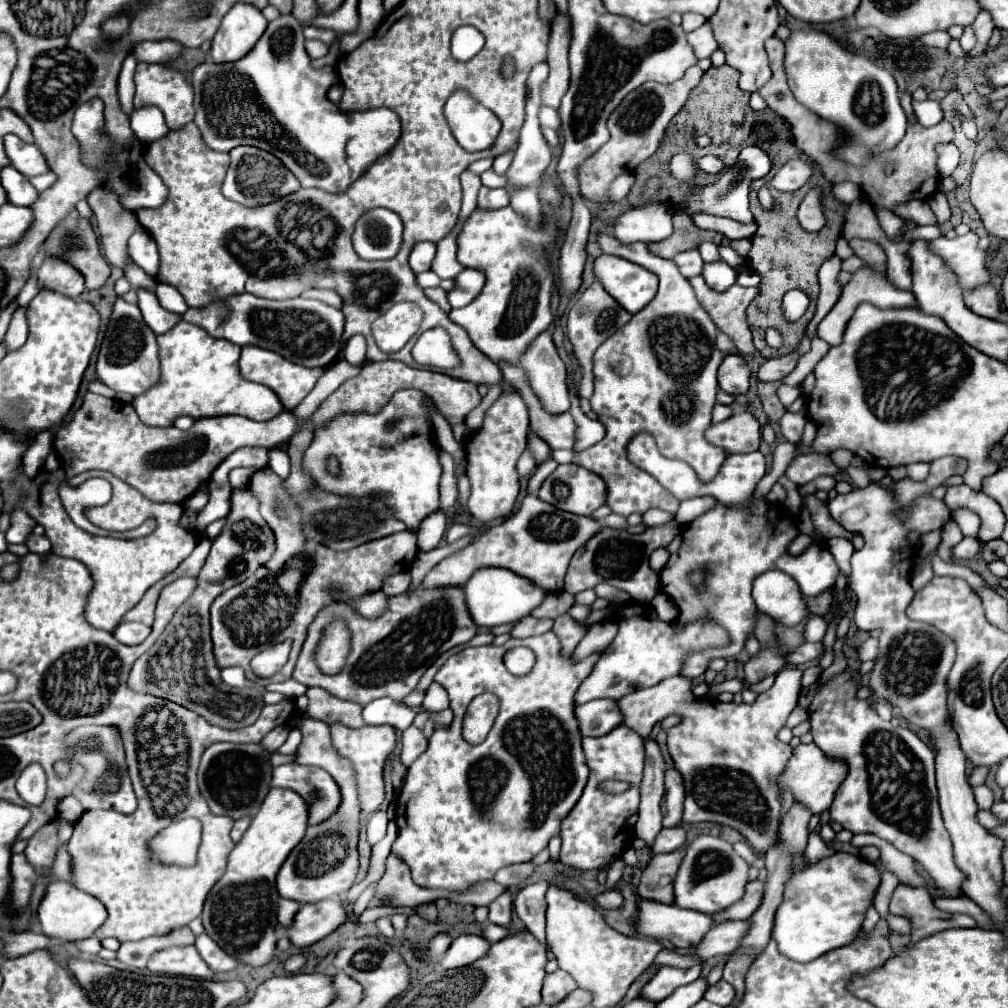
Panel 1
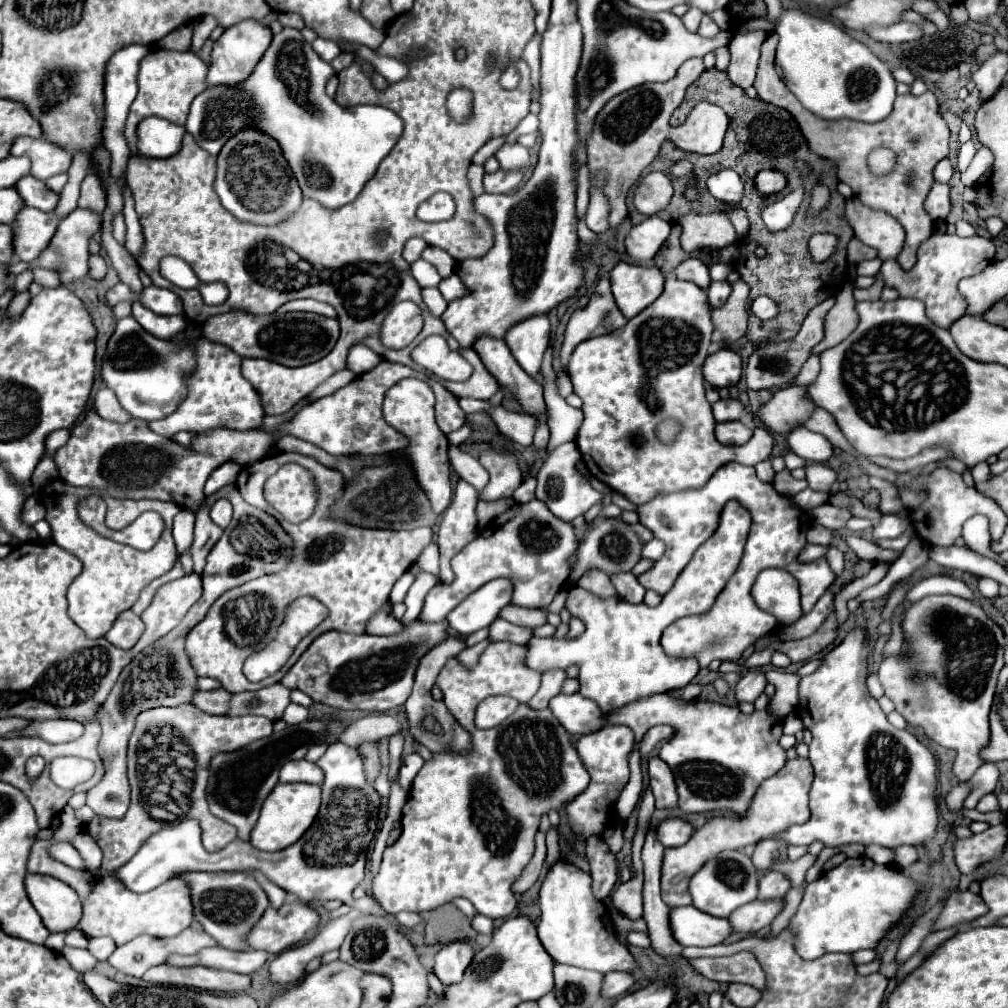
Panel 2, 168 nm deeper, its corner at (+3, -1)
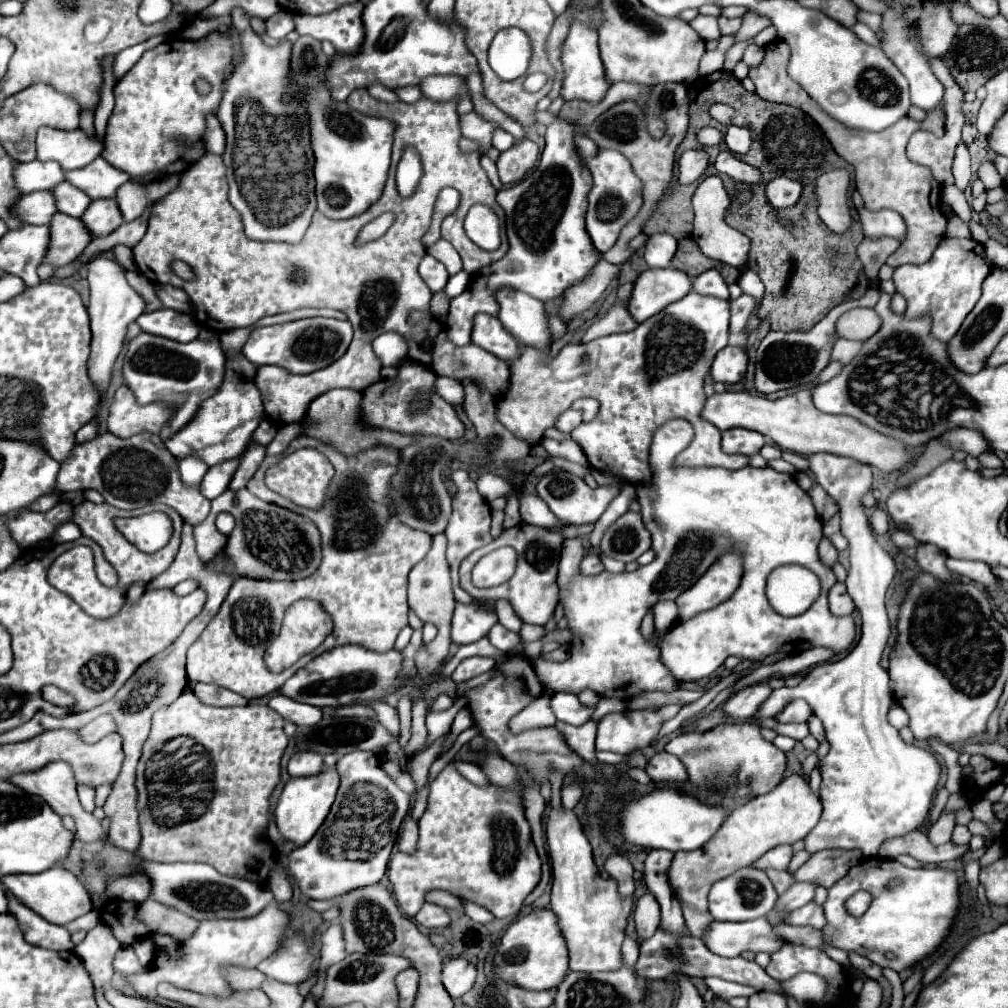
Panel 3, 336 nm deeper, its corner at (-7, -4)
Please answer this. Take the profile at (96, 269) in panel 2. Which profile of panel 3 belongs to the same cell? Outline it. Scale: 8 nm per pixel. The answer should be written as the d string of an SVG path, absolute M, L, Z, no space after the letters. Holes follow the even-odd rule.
M125 271L125 279L147 301L147 311L155 311L155 309L163 307L153 291L153 283L149 279L145 279L139 271Z

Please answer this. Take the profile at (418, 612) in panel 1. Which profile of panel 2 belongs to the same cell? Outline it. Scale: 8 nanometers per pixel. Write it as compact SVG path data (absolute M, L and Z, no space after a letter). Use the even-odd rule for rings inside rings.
M419 620L407 626L399 636L349 636L345 632L325 632L303 652L281 684L289 690L301 690L315 702L331 708L387 712L405 704L411 694L413 676L421 656L445 636L445 622L419 624Z

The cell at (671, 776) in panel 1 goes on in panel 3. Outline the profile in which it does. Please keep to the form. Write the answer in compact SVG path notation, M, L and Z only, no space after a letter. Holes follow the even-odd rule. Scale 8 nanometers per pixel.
M657 753L649 759L645 771L655 783L683 783L687 781L687 771L683 763L671 753Z

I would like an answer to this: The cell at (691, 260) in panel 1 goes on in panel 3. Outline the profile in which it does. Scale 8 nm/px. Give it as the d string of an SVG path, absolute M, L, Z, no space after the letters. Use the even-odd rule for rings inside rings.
M711 269L711 271L705 271L703 275L697 275L693 279L693 291L701 293L701 295L713 295L719 299L729 299L727 283L723 281L723 277L719 275L717 269Z

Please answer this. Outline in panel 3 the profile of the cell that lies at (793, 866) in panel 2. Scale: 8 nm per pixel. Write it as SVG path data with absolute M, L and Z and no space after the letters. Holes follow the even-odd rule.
M811 901L801 909L795 909L789 917L787 917L787 925L809 925L815 929L823 929L825 927L825 915L823 909Z

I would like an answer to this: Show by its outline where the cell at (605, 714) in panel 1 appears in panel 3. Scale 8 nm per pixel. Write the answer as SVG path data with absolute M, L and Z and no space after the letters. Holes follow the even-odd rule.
M555 693L551 697L551 709L555 717L569 725L583 725L593 717L595 707L583 705L573 693Z

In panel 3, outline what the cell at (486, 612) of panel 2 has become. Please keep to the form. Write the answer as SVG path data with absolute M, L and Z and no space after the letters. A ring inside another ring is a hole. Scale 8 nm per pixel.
M473 601L469 605L457 603L452 617L451 639L457 645L467 645L467 643L475 643L479 639L487 635L487 631L497 623L495 619L495 611L491 611L491 607L495 607L495 601Z

